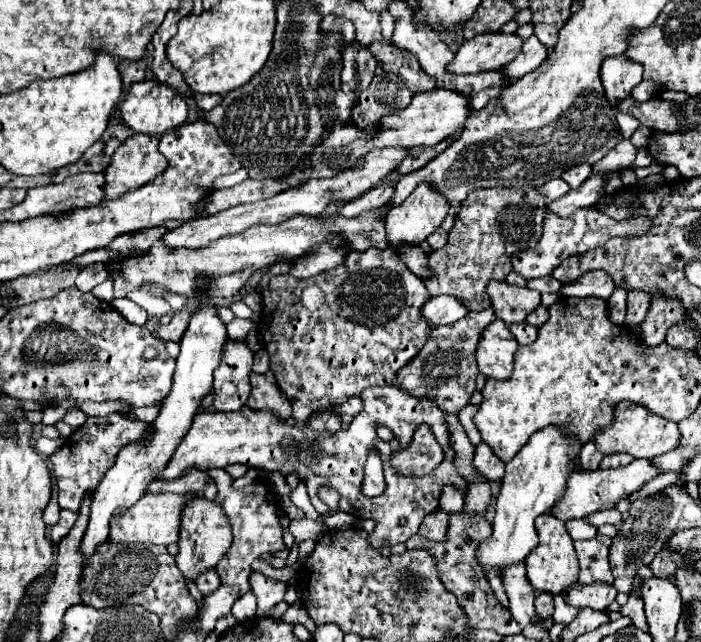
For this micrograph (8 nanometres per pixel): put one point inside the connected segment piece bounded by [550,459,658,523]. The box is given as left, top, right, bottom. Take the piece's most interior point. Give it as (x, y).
(587, 491)

